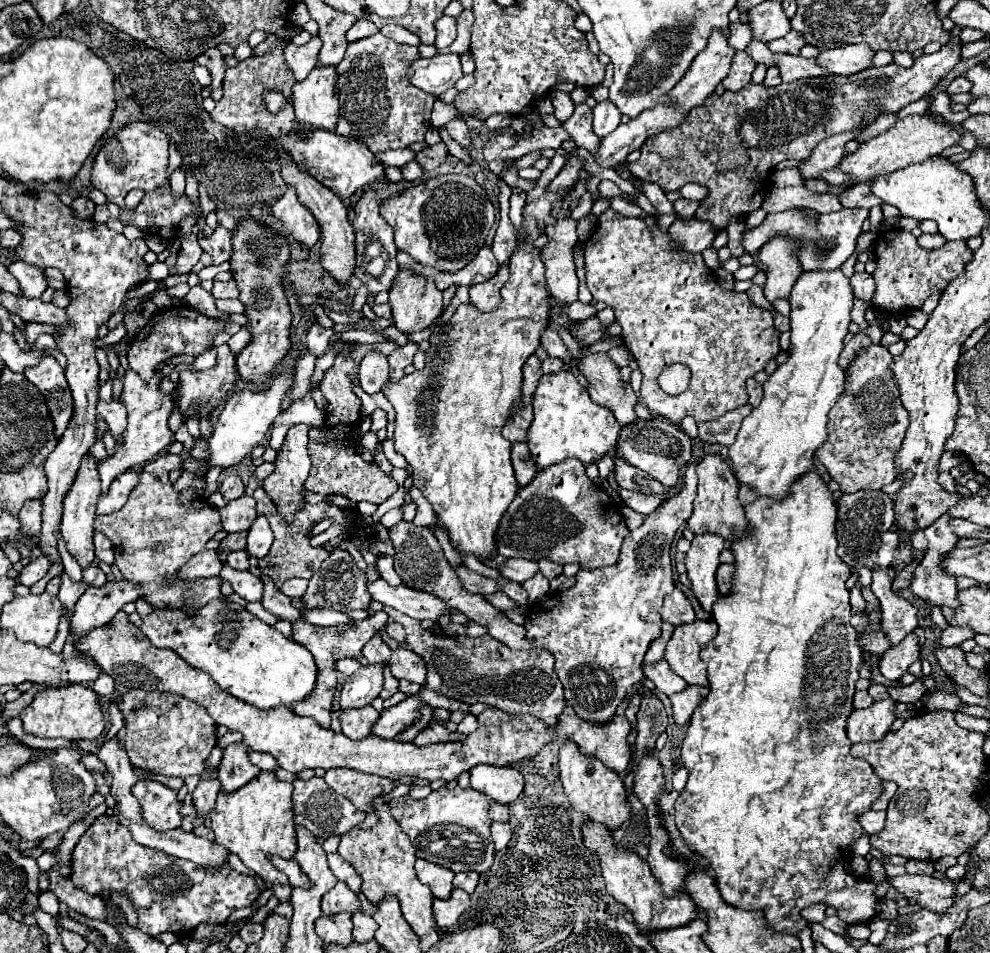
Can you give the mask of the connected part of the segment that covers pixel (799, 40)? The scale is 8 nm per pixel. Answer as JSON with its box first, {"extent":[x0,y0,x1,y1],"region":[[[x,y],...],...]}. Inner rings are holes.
{"extent":[767,31,805,55],"region":[[[789,31],[785,37],[767,43],[767,47],[771,51],[775,51],[775,53],[789,53],[789,55],[799,55],[799,49],[803,45],[805,45],[805,39],[797,31]]]}

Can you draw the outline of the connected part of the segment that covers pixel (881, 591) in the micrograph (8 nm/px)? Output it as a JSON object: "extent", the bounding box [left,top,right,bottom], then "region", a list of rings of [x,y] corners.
{"extent":[871,563,919,645],"region":[[[875,563],[871,567],[871,571],[873,571],[871,589],[875,591],[877,599],[881,601],[883,627],[887,627],[887,637],[891,639],[891,645],[897,645],[905,635],[913,633],[919,627],[919,621],[917,621],[919,611],[907,599],[895,595],[891,591],[893,579],[889,577],[889,567],[879,567]]]}

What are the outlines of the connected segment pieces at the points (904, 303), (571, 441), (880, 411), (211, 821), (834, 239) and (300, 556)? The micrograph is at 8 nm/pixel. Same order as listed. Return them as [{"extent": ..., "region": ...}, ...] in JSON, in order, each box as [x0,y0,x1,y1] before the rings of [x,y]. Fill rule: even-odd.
[{"extent":[871,229,973,313],"region":[[[901,229],[881,231],[873,247],[877,269],[873,271],[875,295],[871,299],[871,305],[877,311],[891,311],[891,313],[903,313],[905,309],[921,309],[921,305],[929,295],[943,291],[947,283],[955,279],[955,275],[963,273],[963,267],[971,261],[971,255],[973,253],[963,239],[947,241],[941,249],[927,251],[919,247],[915,235],[909,231]]]},{"extent":[529,371,621,469],"region":[[[571,371],[543,375],[533,399],[535,417],[529,427],[529,449],[535,463],[545,469],[569,457],[581,459],[585,465],[595,463],[615,447],[621,425],[603,405],[595,405],[583,385]]]},{"extent":[815,345,909,493],"region":[[[871,345],[859,359],[855,367],[847,373],[845,393],[839,403],[829,411],[827,441],[815,451],[829,475],[841,485],[843,493],[857,493],[861,489],[881,489],[895,481],[895,451],[899,451],[909,415],[901,405],[899,389],[891,379],[891,359],[887,347]]]},{"extent":[205,771,297,885],"region":[[[261,771],[255,779],[251,779],[247,785],[243,785],[237,791],[231,793],[219,791],[215,809],[205,817],[205,825],[213,829],[215,841],[223,845],[227,851],[237,853],[239,859],[251,871],[255,871],[259,877],[263,877],[273,885],[285,883],[287,877],[273,867],[269,855],[291,859],[297,851],[291,793],[293,793],[291,783],[279,781],[271,771]]]},{"extent":[743,209,869,271],"region":[[[787,209],[781,213],[769,213],[767,219],[755,227],[749,229],[743,237],[745,251],[753,253],[755,249],[761,249],[767,241],[771,241],[777,235],[785,235],[787,239],[799,241],[799,247],[793,251],[793,255],[799,259],[803,271],[835,271],[839,269],[853,253],[857,247],[857,237],[863,233],[861,225],[869,217],[869,209],[841,209],[837,213],[827,213],[827,215],[817,215],[811,219],[807,215],[807,209]]]},{"extent":[253,489,359,587],"region":[[[257,489],[253,493],[253,497],[257,501],[257,513],[267,515],[267,519],[271,523],[271,531],[275,535],[275,541],[271,545],[271,551],[263,559],[259,559],[259,569],[261,569],[263,575],[269,575],[277,587],[281,587],[287,579],[293,579],[293,577],[311,579],[311,575],[315,571],[319,571],[321,563],[327,559],[327,551],[323,547],[313,549],[309,545],[309,537],[307,537],[309,527],[313,527],[315,523],[319,523],[323,519],[333,519],[335,525],[355,525],[355,521],[359,521],[357,511],[353,511],[353,509],[341,509],[341,507],[335,507],[335,505],[331,505],[327,501],[321,501],[317,505],[305,503],[303,505],[303,511],[299,511],[299,515],[295,515],[295,523],[287,525],[287,523],[283,523],[283,517],[275,511],[275,505],[267,499],[267,493],[263,489]]]}]

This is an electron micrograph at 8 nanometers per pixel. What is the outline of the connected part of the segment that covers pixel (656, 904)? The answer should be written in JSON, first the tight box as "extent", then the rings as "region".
{"extent":[581,819,697,935],"region":[[[585,819],[583,825],[581,825],[581,833],[583,833],[585,847],[599,857],[603,879],[605,879],[605,885],[607,885],[607,893],[611,897],[615,897],[619,903],[623,903],[627,907],[627,911],[631,911],[631,915],[635,919],[635,925],[637,925],[641,935],[647,935],[651,931],[681,927],[687,921],[693,921],[697,917],[697,907],[691,901],[691,897],[687,893],[683,893],[683,891],[679,891],[679,895],[677,893],[675,895],[663,893],[661,883],[651,873],[647,861],[641,859],[633,851],[617,849],[613,845],[611,831],[605,825],[599,825],[595,821]]]}

